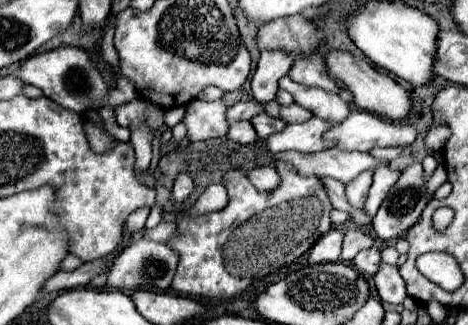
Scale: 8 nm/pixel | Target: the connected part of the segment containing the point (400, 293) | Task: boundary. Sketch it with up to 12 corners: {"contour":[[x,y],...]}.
{"contour":[[381,264],[373,276],[383,302],[399,306],[407,298],[397,266]]}

